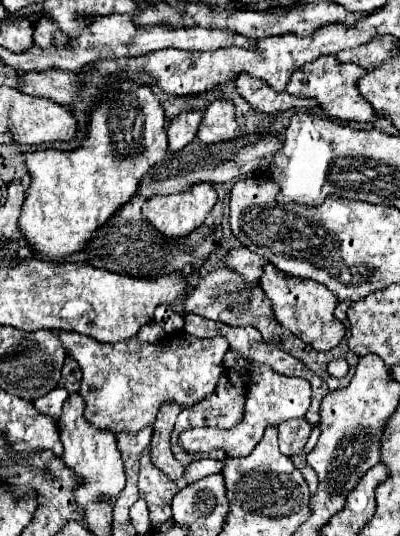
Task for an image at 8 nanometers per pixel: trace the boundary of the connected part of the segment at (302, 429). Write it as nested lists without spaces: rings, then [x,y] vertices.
[[[303,418],[287,420],[277,430],[279,430],[279,450],[285,456],[299,454],[311,434],[311,426]]]

